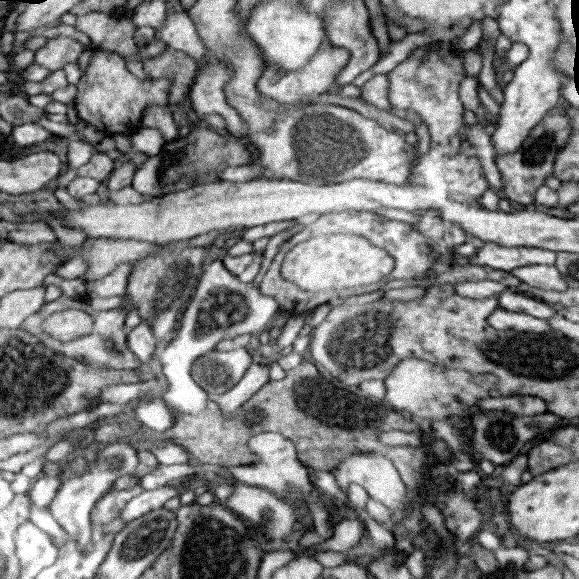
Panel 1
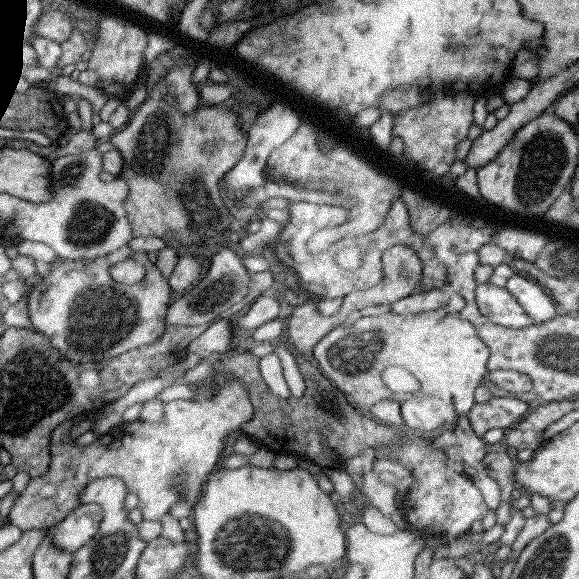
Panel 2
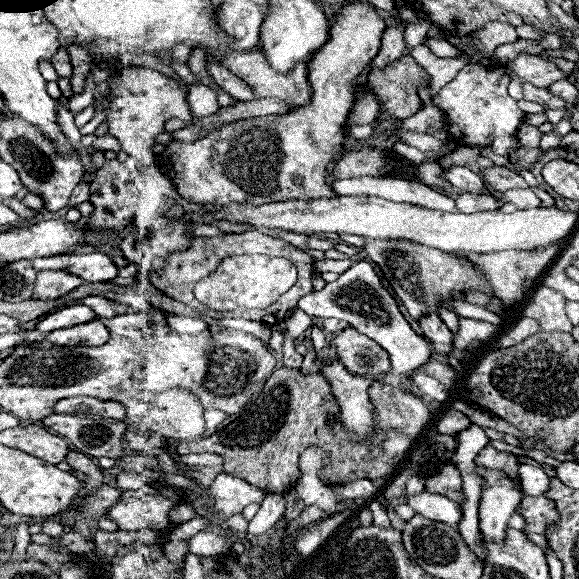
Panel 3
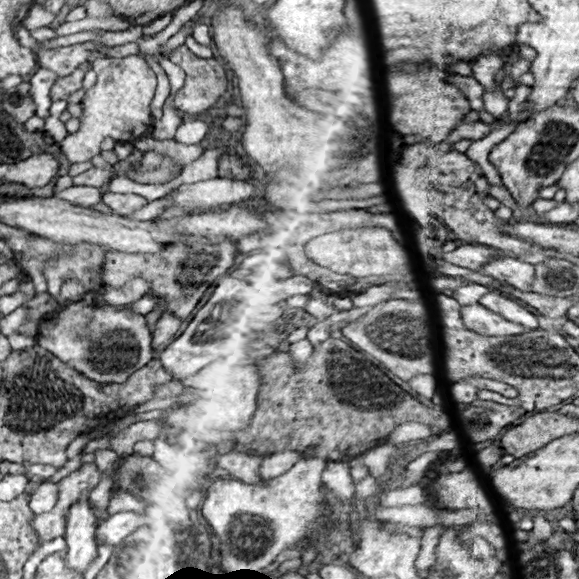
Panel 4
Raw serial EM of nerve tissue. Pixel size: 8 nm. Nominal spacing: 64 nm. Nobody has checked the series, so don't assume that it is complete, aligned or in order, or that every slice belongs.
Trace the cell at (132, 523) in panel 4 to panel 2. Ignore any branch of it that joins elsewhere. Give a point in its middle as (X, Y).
(71, 535)

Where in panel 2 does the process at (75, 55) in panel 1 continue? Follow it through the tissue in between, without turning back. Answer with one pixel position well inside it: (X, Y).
(58, 27)

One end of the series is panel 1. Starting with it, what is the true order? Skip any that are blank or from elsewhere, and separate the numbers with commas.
1, 3, 4, 2

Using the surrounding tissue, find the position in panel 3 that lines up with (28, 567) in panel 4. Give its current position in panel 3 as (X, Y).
(552, 550)

